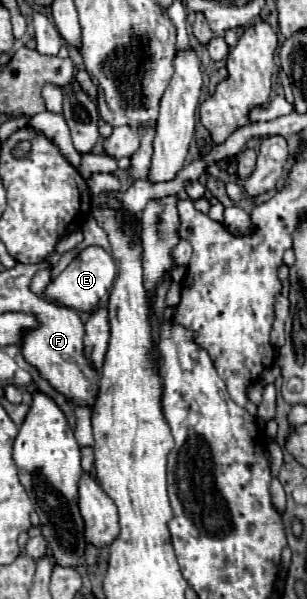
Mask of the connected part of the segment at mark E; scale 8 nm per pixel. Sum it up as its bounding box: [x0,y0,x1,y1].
[45,246,117,312]

